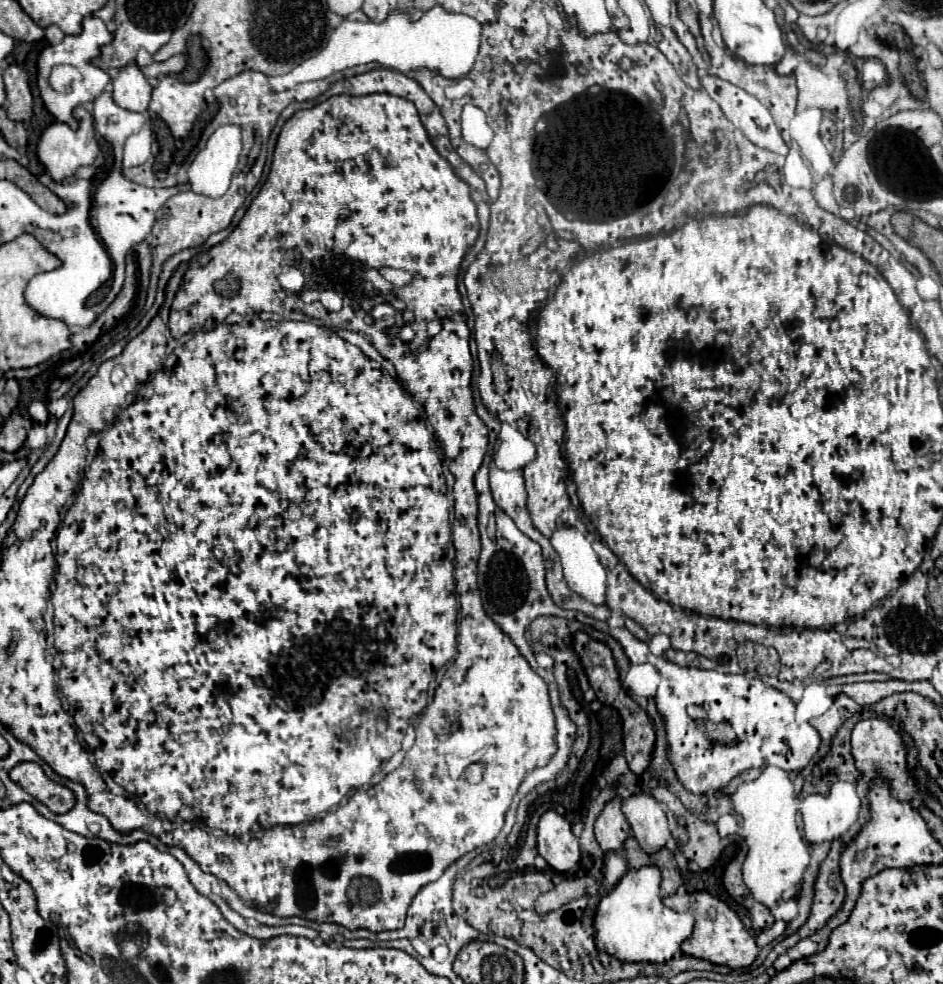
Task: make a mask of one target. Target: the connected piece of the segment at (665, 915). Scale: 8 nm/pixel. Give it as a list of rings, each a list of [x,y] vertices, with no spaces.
[[[643,866],[629,870],[619,884],[601,898],[595,914],[595,944],[599,950],[615,956],[621,962],[653,962],[663,964],[673,958],[679,946],[693,934],[693,916],[679,914],[667,908],[659,896],[661,870]]]

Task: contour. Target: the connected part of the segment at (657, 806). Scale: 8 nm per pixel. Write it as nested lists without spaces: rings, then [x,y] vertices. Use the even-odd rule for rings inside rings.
[[[635,794],[623,800],[623,814],[643,852],[653,854],[671,840],[665,808],[651,794]]]

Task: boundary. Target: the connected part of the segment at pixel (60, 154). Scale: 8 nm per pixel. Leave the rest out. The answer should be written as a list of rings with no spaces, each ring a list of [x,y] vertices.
[[[87,114],[79,128],[73,132],[67,124],[63,122],[53,122],[41,136],[39,140],[39,146],[37,146],[37,156],[41,160],[41,164],[47,168],[47,172],[51,174],[51,178],[55,182],[61,182],[61,180],[67,180],[69,176],[75,174],[75,170],[79,166],[91,166],[95,162],[99,154],[99,144],[97,144],[97,138],[95,138],[95,130],[93,130],[93,122],[91,122],[91,114]]]

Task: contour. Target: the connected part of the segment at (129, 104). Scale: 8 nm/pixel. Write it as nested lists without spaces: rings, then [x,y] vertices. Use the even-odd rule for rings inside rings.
[[[137,64],[121,68],[119,76],[113,80],[113,98],[121,108],[133,112],[145,112],[151,100],[151,84],[143,76]]]

